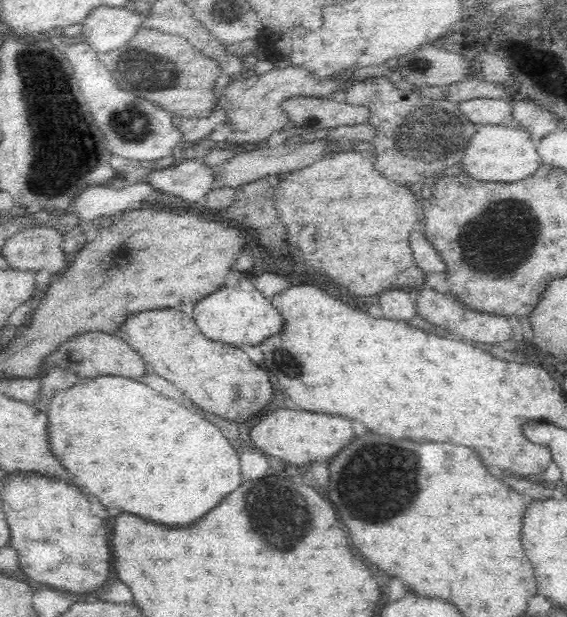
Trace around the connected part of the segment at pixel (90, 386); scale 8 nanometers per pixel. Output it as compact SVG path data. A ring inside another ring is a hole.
M104 375L86 381L82 379L78 385L58 391L50 403L47 432L50 451L66 468L72 485L98 497L104 507L140 515L162 525L184 527L198 521L243 484L239 449L228 443L216 425L206 421L200 413L166 399L152 387L128 377Z

